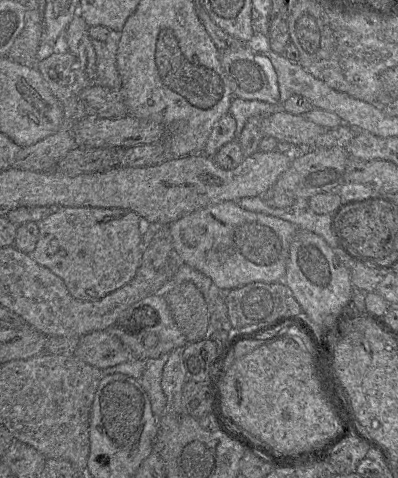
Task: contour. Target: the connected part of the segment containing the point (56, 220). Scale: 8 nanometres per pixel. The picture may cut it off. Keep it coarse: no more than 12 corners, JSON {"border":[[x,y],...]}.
{"border":[[58,207],[31,257],[82,301],[129,283],[144,222],[124,208]]}

